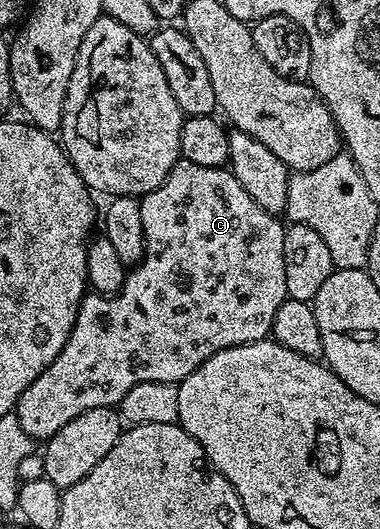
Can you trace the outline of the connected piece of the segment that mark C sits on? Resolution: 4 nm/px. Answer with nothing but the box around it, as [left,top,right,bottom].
[16,158,287,439]

